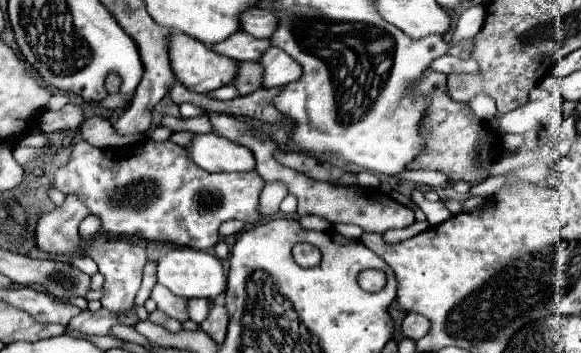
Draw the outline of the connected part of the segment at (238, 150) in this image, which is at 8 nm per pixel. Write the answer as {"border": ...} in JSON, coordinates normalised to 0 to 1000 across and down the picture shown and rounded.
{"border":[[[332,377],[329,411],[318,422],[325,450],[360,490],[439,479],[439,445],[425,416],[367,377]]]}

